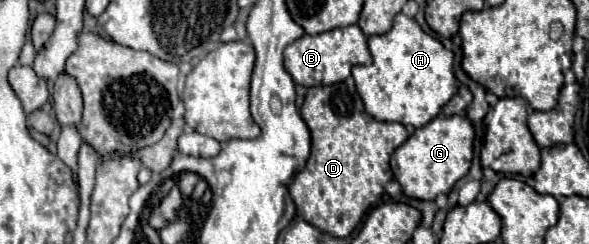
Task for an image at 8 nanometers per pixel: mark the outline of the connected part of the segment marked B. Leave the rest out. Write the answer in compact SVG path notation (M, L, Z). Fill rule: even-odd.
M355 24L347 28L335 28L317 36L305 34L285 48L285 70L291 74L295 84L307 88L343 82L351 76L351 68L355 64L371 64L371 60L373 58L367 48L367 36Z

